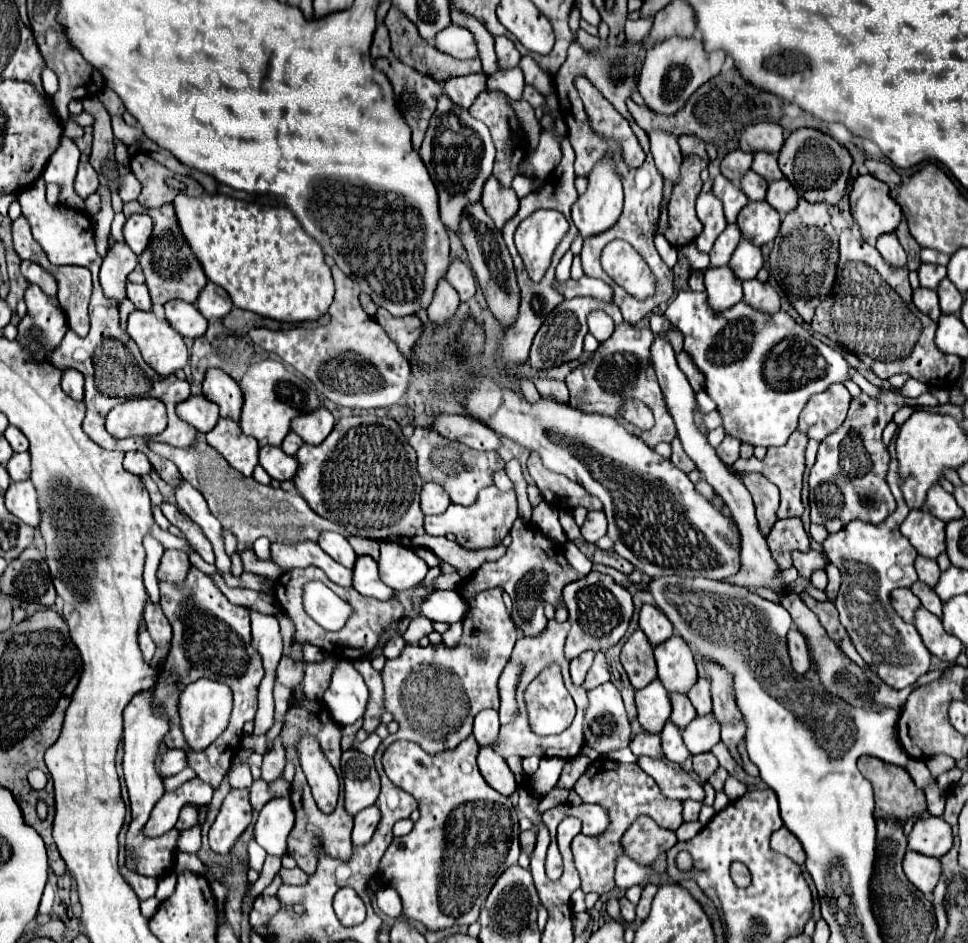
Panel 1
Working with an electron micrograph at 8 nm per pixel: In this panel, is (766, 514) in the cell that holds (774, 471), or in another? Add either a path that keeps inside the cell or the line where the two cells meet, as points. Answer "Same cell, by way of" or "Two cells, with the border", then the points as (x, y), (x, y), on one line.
Two cells, with the border (740, 476), (747, 473), (760, 473), (778, 487), (780, 491), (780, 503), (776, 512), (778, 520)

